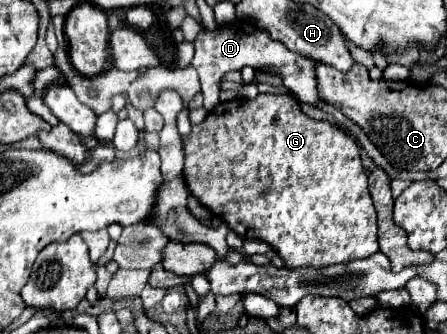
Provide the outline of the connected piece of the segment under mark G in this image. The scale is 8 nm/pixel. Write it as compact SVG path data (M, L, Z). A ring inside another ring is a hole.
M260 93L256 99L232 99L218 103L204 123L194 125L192 133L188 137L182 137L184 141L184 153L186 153L186 163L184 163L184 181L190 189L190 193L204 205L208 207L214 215L218 215L230 229L234 229L242 239L258 239L268 243L284 261L284 267L288 269L298 269L298 267L328 267L334 263L348 263L354 259L368 257L378 251L378 237L376 237L376 213L374 205L368 193L368 181L366 173L362 169L360 161L360 151L358 145L352 137L348 137L342 129L328 121L314 121L306 113L302 113L300 103L294 95L274 95L274 93Z

